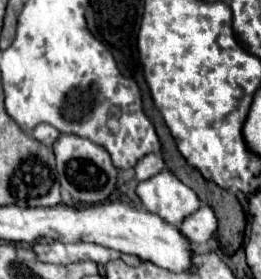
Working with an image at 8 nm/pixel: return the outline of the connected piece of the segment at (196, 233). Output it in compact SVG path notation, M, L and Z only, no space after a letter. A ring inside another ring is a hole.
M203 204L197 212L193 212L189 218L183 220L181 232L193 242L193 244L203 244L211 238L211 234L217 230L217 218L213 208Z

